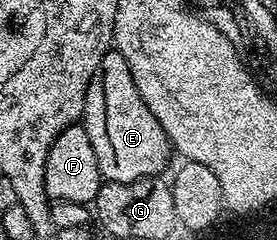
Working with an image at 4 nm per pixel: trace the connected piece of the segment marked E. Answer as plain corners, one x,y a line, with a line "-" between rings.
111,51
104,55
104,59
100,59
100,67
96,75
92,75
86,92
86,106
82,112
82,121
88,131
88,139
92,139
92,151
96,151
96,163
106,181
128,183
141,177
165,174
166,164
169,163
170,157
172,158
170,140
164,127
160,127
160,119
156,119
156,115
148,111
144,99
140,99
140,91
136,91
132,71
128,71
128,63
124,55

